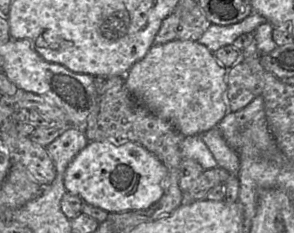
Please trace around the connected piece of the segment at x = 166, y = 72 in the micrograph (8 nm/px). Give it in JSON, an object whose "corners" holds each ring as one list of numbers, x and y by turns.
{"corners":[[175,39,165,44,155,45,149,49,147,54,139,61,134,63,124,76,125,86,131,95,142,103,149,111,159,118,171,123,184,136,200,135,209,129,217,126,221,119,227,113,227,84,226,84,227,69,223,67,215,58,214,53,207,47,197,41,183,41]]}

